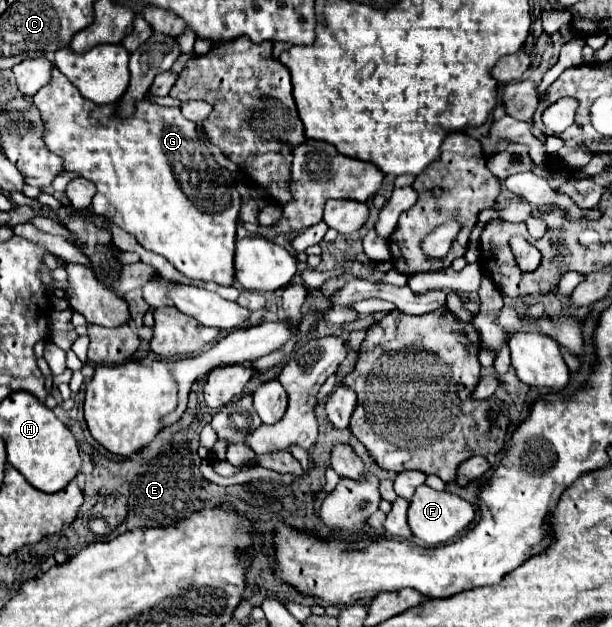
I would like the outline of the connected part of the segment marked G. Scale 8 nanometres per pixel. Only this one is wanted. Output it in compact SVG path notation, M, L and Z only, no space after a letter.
M53 69L53 77L51 81L39 89L39 93L33 97L33 103L39 107L41 111L41 117L45 121L45 127L47 127L47 133L45 133L45 143L47 147L59 155L63 159L63 167L65 171L75 171L79 173L81 177L85 179L91 179L95 185L97 185L97 193L93 197L93 211L107 217L109 221L113 221L117 227L121 227L123 231L131 233L141 247L153 251L153 253L159 253L163 255L177 271L181 271L183 275L191 277L191 279L199 279L199 281L213 281L217 285L233 285L233 279L235 279L235 269L233 269L233 253L235 253L235 227L237 227L237 215L239 215L239 205L241 205L241 197L239 197L239 191L235 189L235 177L229 169L221 167L215 157L209 153L209 149L203 145L199 133L197 133L197 125L193 121L187 121L183 115L181 115L181 109L179 107L161 107L157 103L151 103L147 99L143 101L137 101L135 103L135 113L129 115L127 119L123 117L117 117L117 107L119 103L115 105L95 105L93 101L87 101L85 97L81 97L79 89L75 89L75 85L71 85L71 81L67 81L67 77L63 77L63 73L59 73L59 69Z

